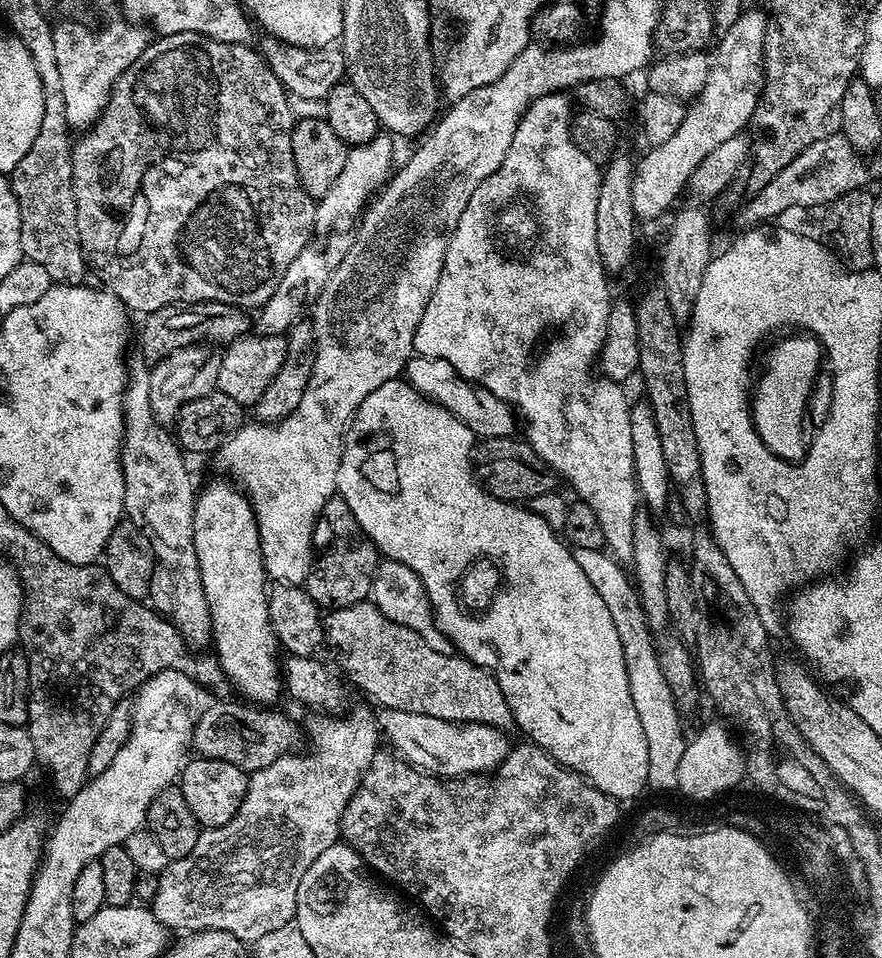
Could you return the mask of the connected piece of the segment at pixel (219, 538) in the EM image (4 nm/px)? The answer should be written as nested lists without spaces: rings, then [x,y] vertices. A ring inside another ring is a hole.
[[[235,483],[212,484],[208,489],[201,491],[196,498],[196,509],[194,510],[194,550],[198,550],[198,570],[202,570],[202,587],[206,590],[206,602],[210,606],[212,615],[212,643],[214,645],[214,655],[219,660],[222,670],[232,681],[232,687],[237,693],[241,692],[245,701],[256,706],[272,706],[276,699],[282,696],[282,649],[280,641],[276,638],[276,631],[272,625],[272,615],[268,609],[268,594],[270,591],[270,577],[264,568],[262,558],[262,546],[260,545],[260,535],[256,525],[256,515],[252,509],[252,504],[248,501],[247,495]]]

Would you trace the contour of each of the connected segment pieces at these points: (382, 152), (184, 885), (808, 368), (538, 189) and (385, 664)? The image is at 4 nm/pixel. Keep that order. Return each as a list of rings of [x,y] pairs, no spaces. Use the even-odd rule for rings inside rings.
[[[378,134],[370,142],[365,144],[357,144],[349,147],[348,157],[346,158],[346,166],[342,166],[342,174],[338,174],[338,182],[334,182],[334,186],[330,186],[330,190],[326,190],[326,194],[319,197],[316,206],[316,232],[322,234],[335,233],[337,230],[344,230],[352,219],[359,217],[361,213],[368,208],[370,201],[383,189],[393,175],[392,168],[392,140],[393,137],[388,134]]]
[[[371,711],[369,713],[352,712],[345,720],[335,720],[332,717],[335,715],[332,714],[316,714],[314,716],[316,717],[308,724],[308,732],[306,728],[306,744],[308,740],[308,748],[312,752],[308,752],[303,756],[300,750],[293,751],[289,755],[278,758],[278,762],[270,762],[270,766],[251,773],[248,777],[248,793],[238,810],[238,814],[234,814],[234,818],[230,818],[230,822],[226,822],[226,826],[218,826],[217,828],[201,831],[194,850],[190,850],[190,854],[186,854],[182,858],[171,861],[168,867],[159,873],[157,880],[160,881],[156,884],[156,893],[152,896],[150,907],[152,913],[158,918],[158,922],[162,922],[165,928],[169,930],[177,928],[177,933],[180,934],[222,930],[223,932],[234,934],[234,938],[239,940],[254,942],[258,938],[262,938],[262,934],[270,934],[270,930],[282,930],[282,926],[295,921],[296,903],[298,902],[298,882],[302,882],[302,874],[306,874],[306,870],[310,870],[310,865],[324,851],[330,850],[330,846],[334,846],[341,839],[340,823],[342,822],[346,806],[352,796],[356,795],[356,787],[360,785],[360,779],[364,777],[364,771],[371,766],[372,760],[378,754],[378,748],[376,748],[378,729],[376,727],[375,715]]]
[[[811,334],[788,336],[780,340],[768,352],[768,361],[764,364],[764,373],[760,381],[754,384],[752,420],[766,447],[783,460],[796,462],[805,455],[804,411],[808,408],[808,395],[812,392],[812,383],[816,380],[816,371],[822,360],[822,345]]]
[[[551,92],[548,96],[538,98],[535,104],[524,111],[524,117],[520,119],[520,125],[514,134],[514,142],[510,142],[510,150],[506,154],[502,166],[498,166],[498,170],[494,170],[494,174],[490,174],[490,178],[486,178],[486,182],[482,182],[482,186],[478,186],[478,190],[474,190],[474,194],[470,194],[470,202],[466,202],[466,210],[462,210],[462,218],[458,222],[456,231],[448,240],[448,249],[442,266],[442,274],[438,278],[438,286],[418,322],[412,347],[421,356],[428,356],[430,359],[446,359],[454,366],[454,370],[461,378],[468,380],[471,384],[485,387],[486,390],[490,390],[490,394],[497,395],[498,398],[511,405],[521,417],[524,415],[528,419],[526,439],[529,446],[543,458],[563,483],[565,480],[577,492],[576,496],[586,506],[590,506],[590,510],[597,515],[598,522],[602,526],[607,551],[609,553],[612,551],[617,556],[613,556],[617,561],[628,562],[632,559],[632,547],[634,546],[634,522],[642,504],[642,493],[634,470],[634,442],[630,442],[632,404],[630,399],[628,400],[627,394],[620,389],[623,387],[619,383],[594,371],[600,358],[602,346],[606,342],[606,326],[610,322],[610,310],[614,303],[614,295],[612,296],[611,290],[608,289],[610,276],[600,265],[598,250],[598,190],[602,172],[597,161],[589,158],[576,144],[576,138],[572,135],[574,119],[572,108],[574,109],[573,101],[567,95]],[[555,324],[561,324],[564,327],[564,336],[550,341],[548,349],[544,352],[544,357],[532,368],[532,347],[535,346],[536,339],[547,328],[552,328]]]
[[[371,599],[359,600],[349,608],[329,611],[324,620],[324,635],[327,643],[332,643],[340,651],[340,664],[344,667],[345,674],[362,688],[366,695],[373,696],[380,708],[430,714],[430,718],[452,720],[455,724],[485,724],[505,730],[513,727],[510,706],[498,686],[496,677],[488,669],[459,654],[447,656],[446,653],[431,648],[433,645],[421,638],[414,629],[386,618]]]

